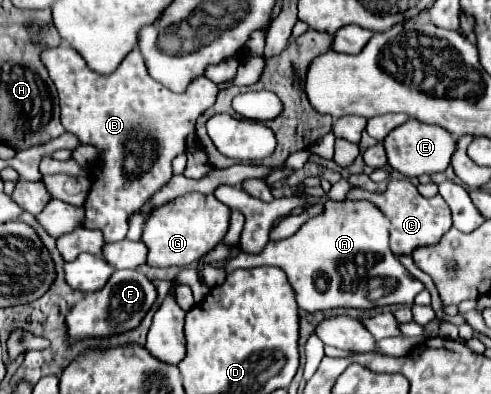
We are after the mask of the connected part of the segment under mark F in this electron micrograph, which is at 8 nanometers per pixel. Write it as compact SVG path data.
M115 271L103 289L95 293L87 293L83 301L73 305L67 313L67 327L71 339L83 337L109 337L115 333L123 333L141 323L143 315L149 311L157 297L153 283L139 271Z

